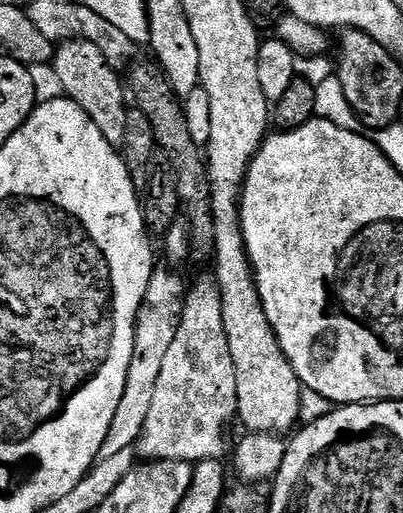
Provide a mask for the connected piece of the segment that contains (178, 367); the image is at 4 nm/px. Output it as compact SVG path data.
M210 274L207 275L201 276L192 287L190 284L186 292L177 337L173 337L173 345L168 349L161 365L161 374L157 377L157 390L153 393L149 417L145 417L143 432L137 444L138 454L143 454L142 458L147 461L168 459L194 465L203 459L222 460L223 454L229 451L227 426L236 422L239 413L237 369L233 369L233 353L229 353L229 341L225 337L219 282Z

